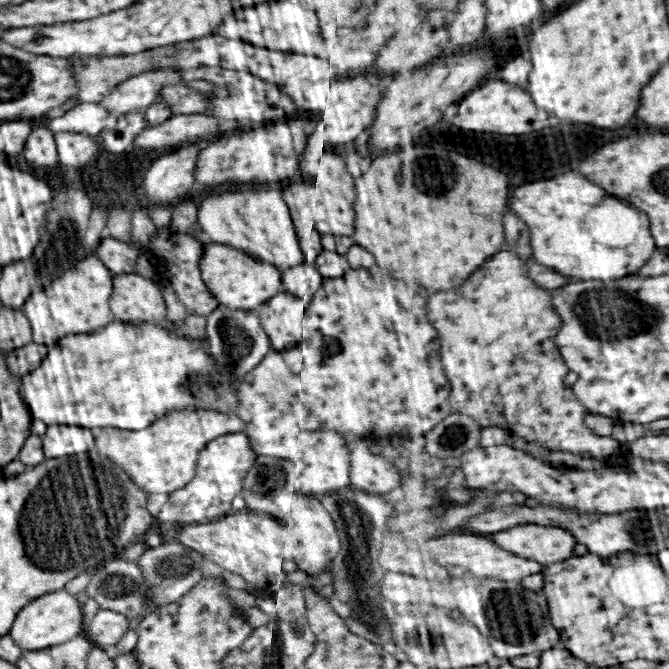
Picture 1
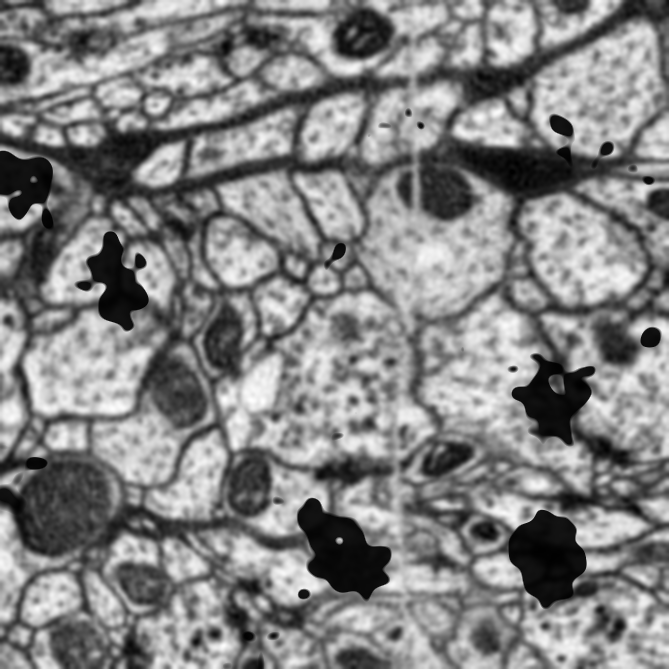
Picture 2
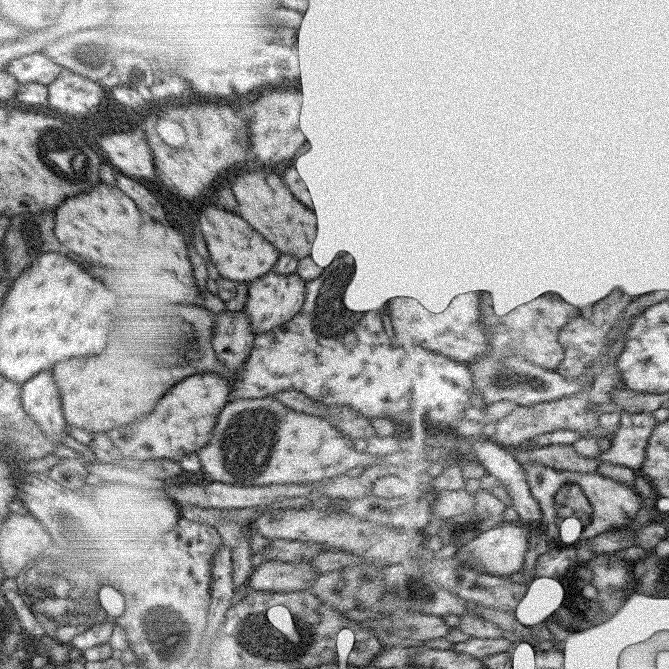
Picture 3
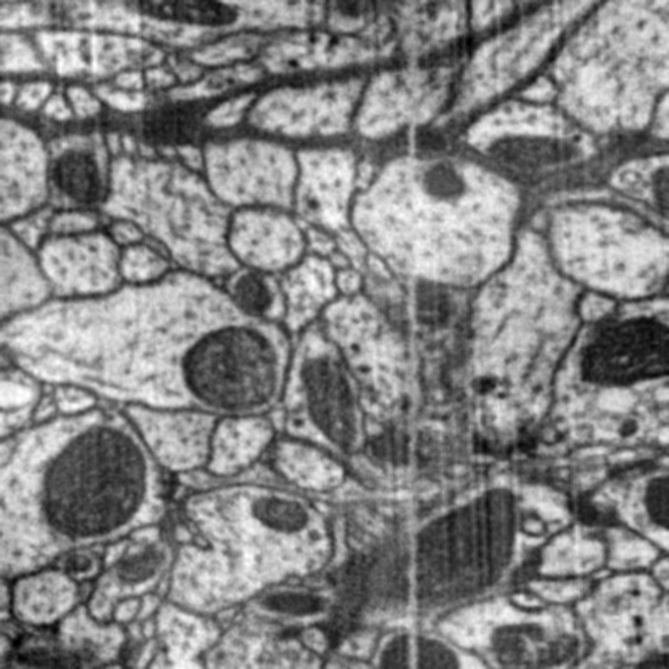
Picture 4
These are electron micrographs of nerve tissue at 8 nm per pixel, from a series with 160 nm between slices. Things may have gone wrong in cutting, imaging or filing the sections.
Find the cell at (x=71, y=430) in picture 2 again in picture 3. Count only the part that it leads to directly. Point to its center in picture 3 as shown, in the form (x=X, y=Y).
(x=37, y=397)

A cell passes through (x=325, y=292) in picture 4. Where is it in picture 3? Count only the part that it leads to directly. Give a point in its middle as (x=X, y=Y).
(x=272, y=301)

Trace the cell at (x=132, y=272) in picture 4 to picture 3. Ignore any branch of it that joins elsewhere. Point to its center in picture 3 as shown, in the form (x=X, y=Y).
(x=164, y=254)

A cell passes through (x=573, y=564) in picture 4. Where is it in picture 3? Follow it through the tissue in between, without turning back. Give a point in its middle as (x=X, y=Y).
(x=502, y=551)

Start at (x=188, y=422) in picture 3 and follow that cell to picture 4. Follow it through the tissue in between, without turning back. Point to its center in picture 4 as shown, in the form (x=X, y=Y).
(x=236, y=442)

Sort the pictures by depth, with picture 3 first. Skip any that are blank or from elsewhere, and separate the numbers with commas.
3, 2, 1, 4

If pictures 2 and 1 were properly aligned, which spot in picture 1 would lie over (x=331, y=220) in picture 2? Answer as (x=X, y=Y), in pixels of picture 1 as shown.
(x=324, y=212)

